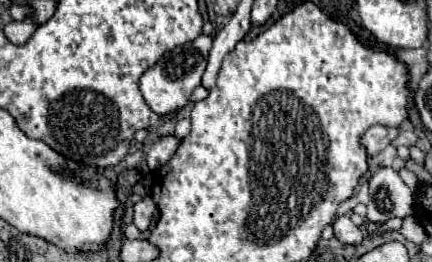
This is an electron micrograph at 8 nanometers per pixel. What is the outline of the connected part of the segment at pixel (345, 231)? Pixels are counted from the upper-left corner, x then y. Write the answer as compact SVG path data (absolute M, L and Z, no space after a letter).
M341 216L341 218L335 220L335 236L339 238L339 242L353 244L353 246L359 246L363 242L363 238L365 238L361 228L355 226L349 216Z

